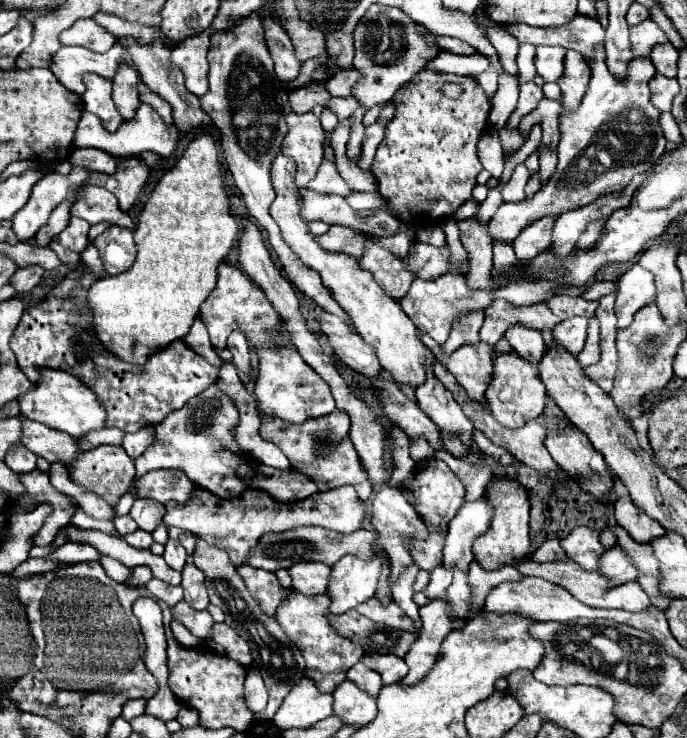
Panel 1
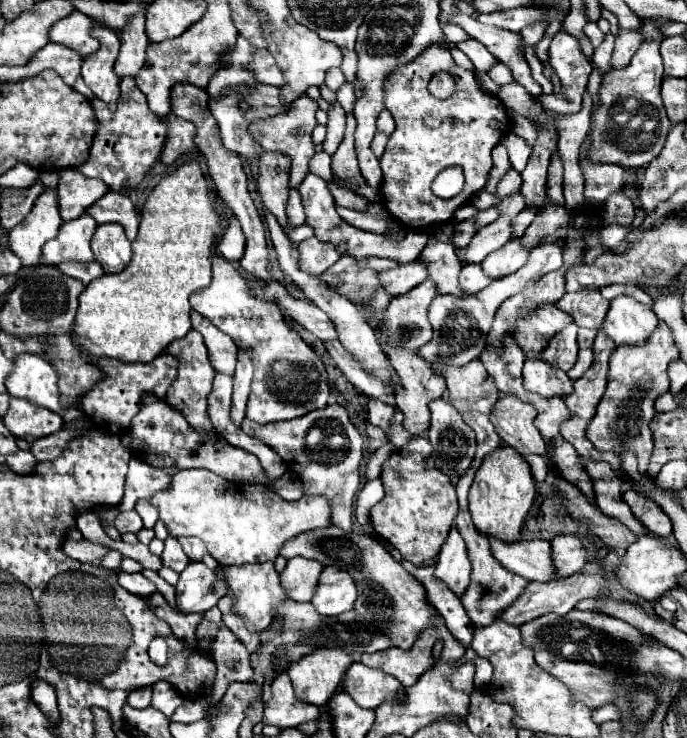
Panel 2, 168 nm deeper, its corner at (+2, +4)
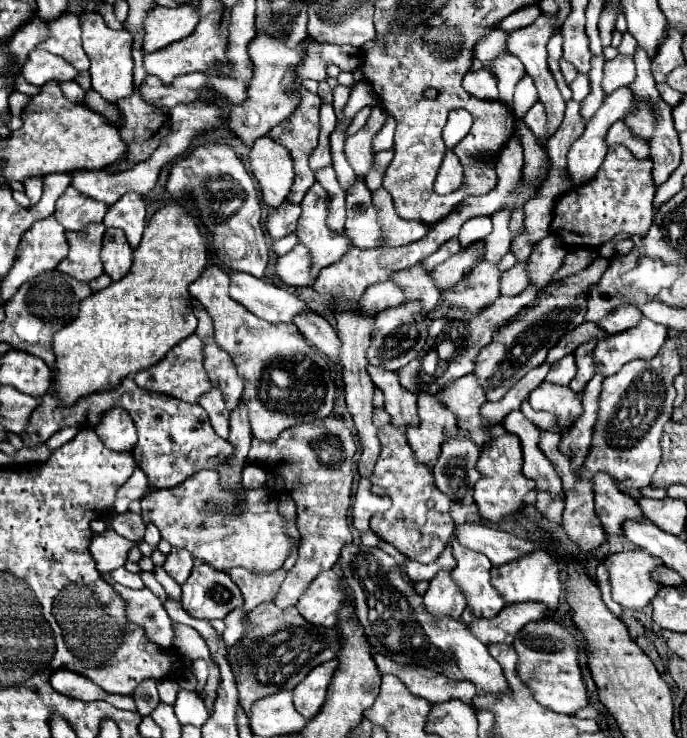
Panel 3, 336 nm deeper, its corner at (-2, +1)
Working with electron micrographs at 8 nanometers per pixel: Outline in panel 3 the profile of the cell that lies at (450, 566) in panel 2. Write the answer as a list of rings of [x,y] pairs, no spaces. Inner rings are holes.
[[[438,572],[430,580],[430,588],[424,594],[424,604],[436,616],[448,614],[452,618],[460,618],[466,606],[466,598],[462,596],[458,584],[454,584],[450,572]]]

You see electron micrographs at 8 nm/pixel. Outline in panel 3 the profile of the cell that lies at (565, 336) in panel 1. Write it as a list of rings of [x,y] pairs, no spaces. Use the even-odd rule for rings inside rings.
[[[570,354],[570,356],[564,356],[562,360],[558,360],[550,366],[550,372],[548,372],[546,380],[552,382],[552,384],[568,386],[570,380],[574,378],[574,374],[576,374],[576,364],[574,364],[574,356]]]

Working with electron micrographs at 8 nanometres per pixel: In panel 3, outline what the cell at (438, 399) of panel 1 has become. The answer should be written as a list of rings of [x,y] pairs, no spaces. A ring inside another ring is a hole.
[[[460,428],[454,438],[446,438],[442,442],[438,462],[432,468],[438,490],[456,502],[472,502],[474,484],[480,478],[476,470],[478,456],[480,448],[464,432],[460,432]]]

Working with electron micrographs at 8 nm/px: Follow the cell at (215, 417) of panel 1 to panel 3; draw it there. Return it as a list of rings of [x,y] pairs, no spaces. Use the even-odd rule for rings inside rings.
[[[192,334],[186,340],[182,340],[180,344],[176,344],[158,364],[154,364],[148,370],[138,372],[134,376],[134,382],[144,390],[162,392],[162,394],[174,396],[178,400],[184,400],[188,404],[198,404],[198,398],[212,390],[210,378],[206,376],[206,370],[202,364],[202,352],[204,352],[204,342],[196,334]]]

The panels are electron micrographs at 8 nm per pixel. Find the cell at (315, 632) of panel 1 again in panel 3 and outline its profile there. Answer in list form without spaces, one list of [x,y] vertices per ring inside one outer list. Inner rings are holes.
[[[338,660],[322,662],[314,670],[310,670],[310,674],[304,678],[304,682],[300,682],[294,688],[294,706],[306,720],[314,718],[320,712],[320,708],[326,700],[328,684],[330,684],[336,668],[338,668]]]

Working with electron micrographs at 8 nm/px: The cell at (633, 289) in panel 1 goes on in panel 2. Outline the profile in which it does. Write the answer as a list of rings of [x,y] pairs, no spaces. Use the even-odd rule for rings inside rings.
[[[620,295],[612,299],[610,313],[606,317],[604,333],[614,341],[616,347],[622,345],[644,345],[658,325],[658,317],[634,297]]]

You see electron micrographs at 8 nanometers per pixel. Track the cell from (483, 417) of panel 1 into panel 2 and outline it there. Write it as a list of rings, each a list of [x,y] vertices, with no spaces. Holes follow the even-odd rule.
[[[562,437],[552,439],[552,441],[554,441],[554,449],[548,451],[548,457],[552,457],[558,463],[558,473],[562,477],[566,477],[566,481],[578,485],[580,491],[584,493],[584,497],[592,505],[596,505],[594,487],[592,487],[590,475],[586,473],[586,465],[582,463],[582,457],[576,453],[576,449],[570,443],[562,441]]]

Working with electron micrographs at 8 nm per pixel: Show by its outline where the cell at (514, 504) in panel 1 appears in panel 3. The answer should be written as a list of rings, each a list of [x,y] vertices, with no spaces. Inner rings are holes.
[[[500,434],[486,444],[476,464],[478,472],[482,474],[474,486],[474,500],[478,504],[478,512],[488,522],[500,522],[508,516],[520,514],[524,510],[524,496],[536,488],[534,480],[522,474],[522,448],[520,440],[514,434]]]

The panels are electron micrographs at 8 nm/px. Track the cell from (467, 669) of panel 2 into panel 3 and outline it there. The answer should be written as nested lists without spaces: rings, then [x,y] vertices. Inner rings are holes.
[[[374,654],[374,662],[376,662],[380,674],[398,676],[412,694],[426,698],[432,704],[448,702],[448,700],[462,700],[464,704],[472,704],[472,698],[476,694],[476,688],[474,688],[474,684],[470,684],[470,680],[456,682],[442,674],[434,674],[426,668],[396,664],[394,660],[390,660],[382,654]]]

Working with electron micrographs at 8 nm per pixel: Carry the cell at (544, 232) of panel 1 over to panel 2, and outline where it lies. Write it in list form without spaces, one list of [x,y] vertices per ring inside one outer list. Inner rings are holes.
[[[508,241],[502,249],[490,253],[490,257],[486,257],[480,267],[484,271],[484,275],[488,275],[490,279],[500,279],[504,275],[516,273],[528,259],[528,251],[522,247],[520,241]]]

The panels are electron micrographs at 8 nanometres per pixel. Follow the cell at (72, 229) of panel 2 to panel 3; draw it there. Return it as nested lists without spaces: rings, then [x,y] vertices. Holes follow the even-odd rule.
[[[98,222],[98,224],[88,224],[86,228],[82,228],[78,232],[66,232],[70,250],[68,250],[68,256],[58,264],[58,270],[74,276],[76,280],[84,280],[84,282],[90,282],[96,276],[100,276],[104,272],[104,264],[102,264],[102,258],[100,258],[104,230],[106,230],[106,226],[102,222]]]

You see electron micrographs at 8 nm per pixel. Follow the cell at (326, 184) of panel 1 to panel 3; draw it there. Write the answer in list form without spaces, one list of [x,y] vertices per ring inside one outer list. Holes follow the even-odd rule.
[[[318,182],[312,184],[312,188],[306,192],[300,206],[302,206],[302,216],[298,220],[296,236],[310,250],[312,272],[314,276],[318,276],[318,272],[324,266],[338,262],[350,250],[352,240],[344,232],[334,234],[326,226],[328,196]]]

